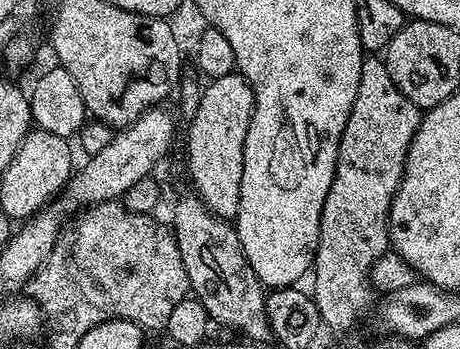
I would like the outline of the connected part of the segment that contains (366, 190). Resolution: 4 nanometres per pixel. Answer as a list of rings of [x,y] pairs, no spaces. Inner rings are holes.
[[[377,55],[366,56],[359,71],[359,91],[355,91],[355,103],[351,103],[351,115],[347,115],[347,127],[343,127],[331,191],[327,191],[327,199],[323,203],[319,243],[311,266],[311,296],[315,307],[319,307],[321,324],[326,330],[347,332],[373,305],[375,290],[369,280],[369,272],[383,254],[390,252],[389,208],[405,173],[407,151],[422,116],[422,110],[411,103],[399,87],[395,87],[395,79],[391,79],[384,60]]]

